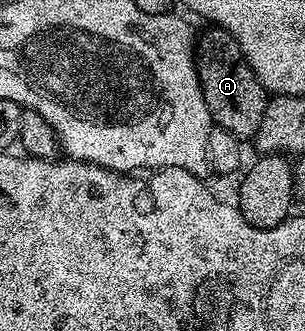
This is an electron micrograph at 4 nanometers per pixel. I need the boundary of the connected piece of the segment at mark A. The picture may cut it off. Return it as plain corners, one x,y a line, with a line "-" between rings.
205,28
195,42
197,75
201,81
203,100
209,114
220,129
242,140
256,139
259,124
263,124
263,112
267,112
270,95
265,85
245,62
239,44
226,30

